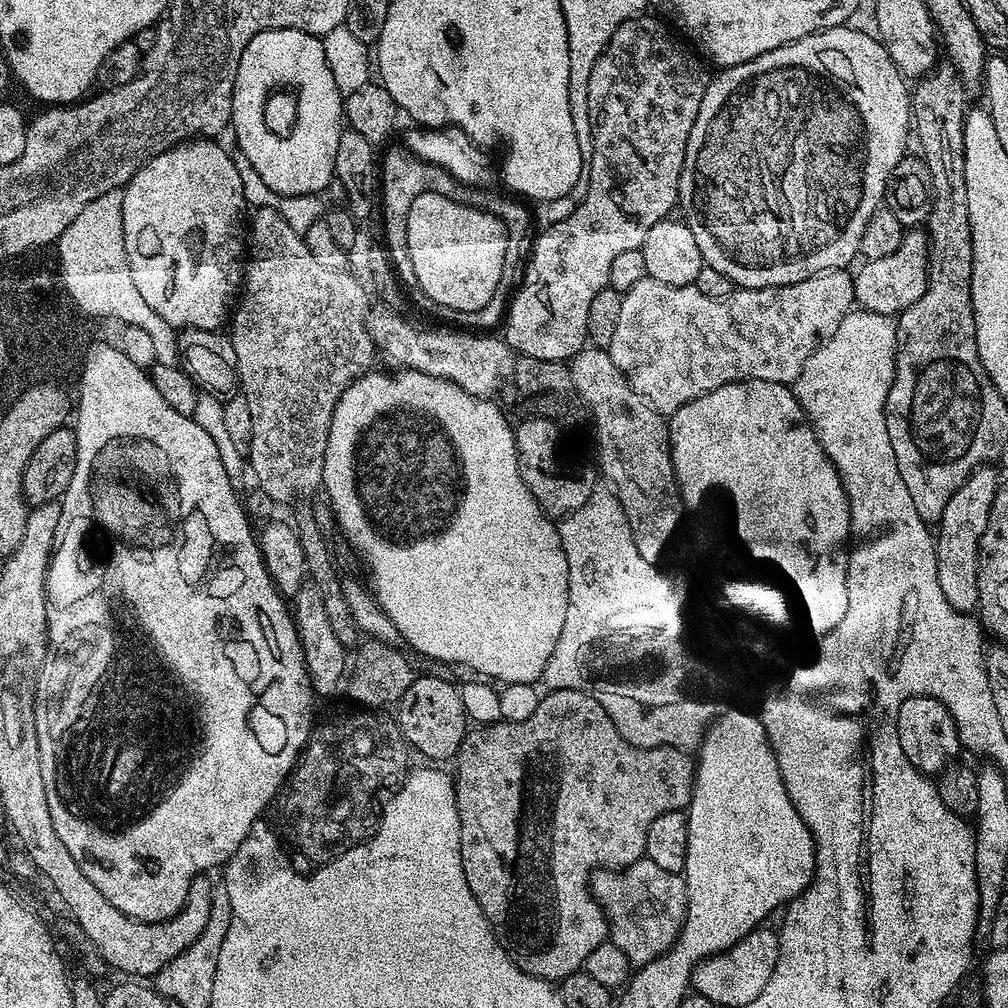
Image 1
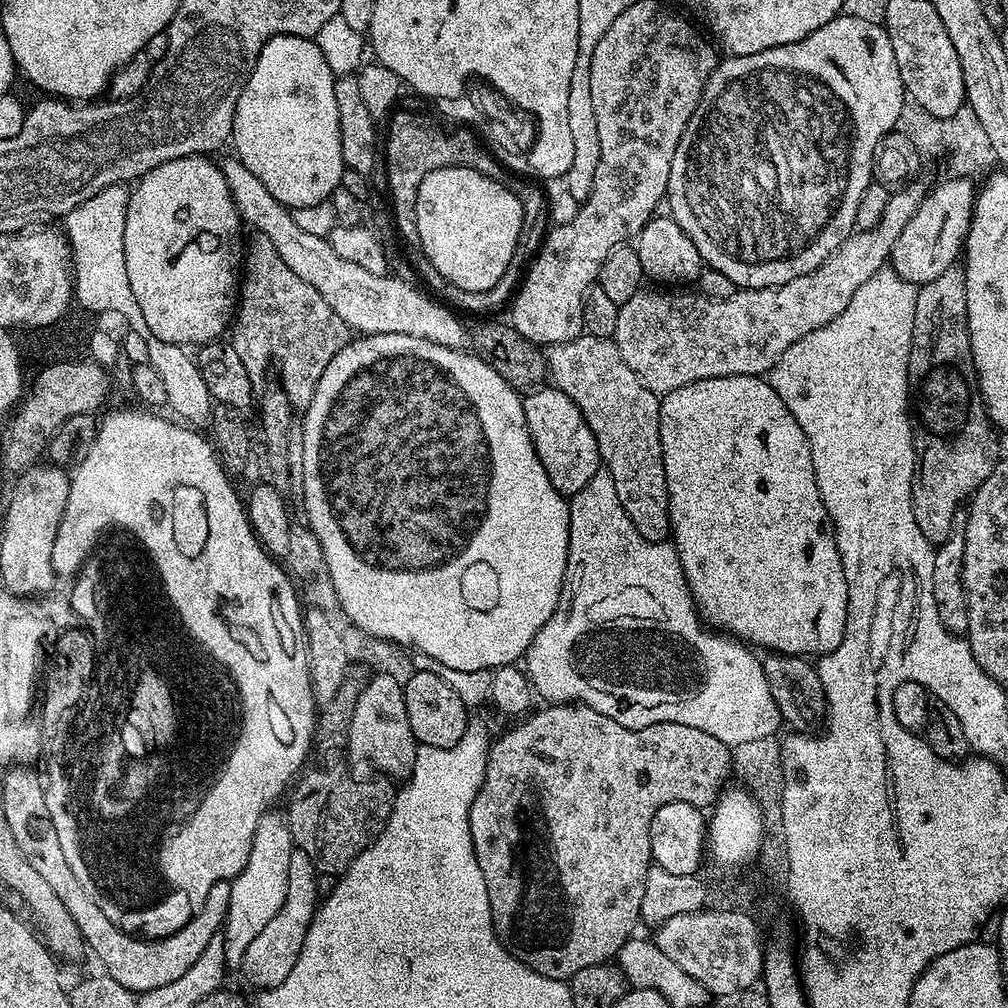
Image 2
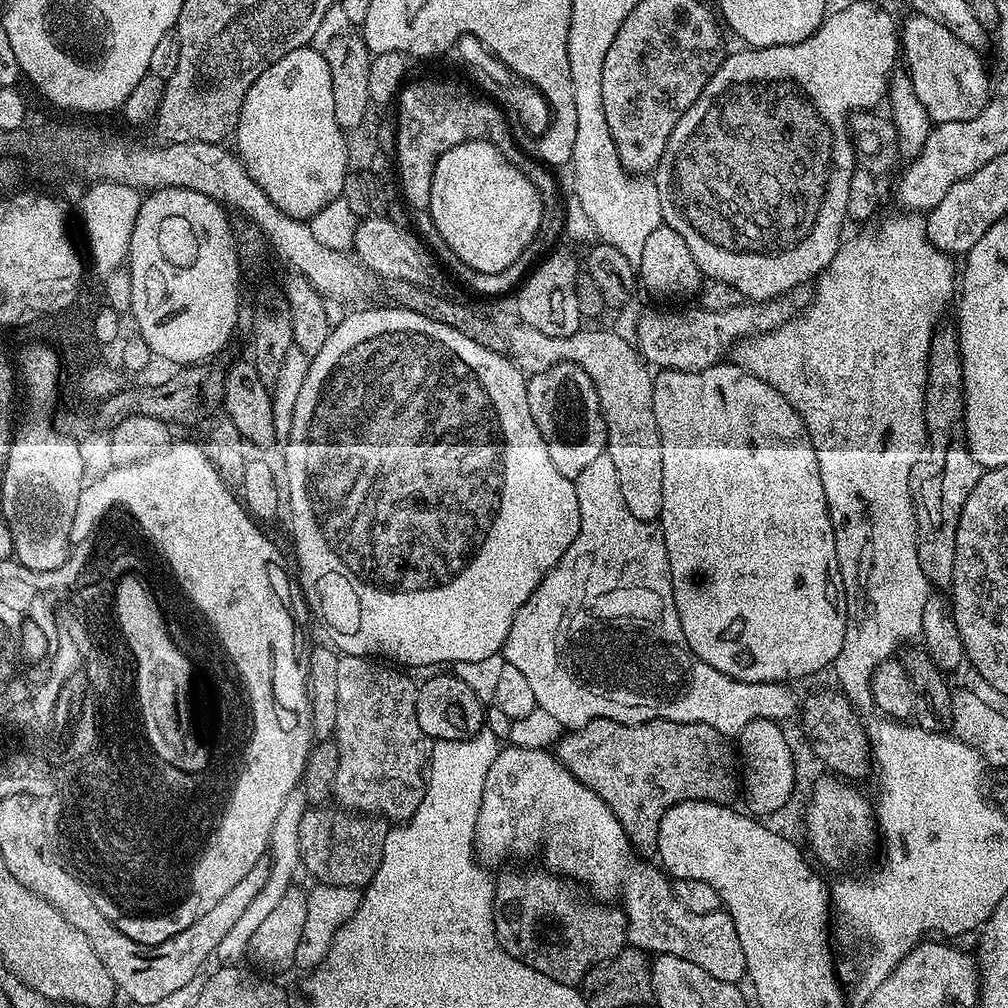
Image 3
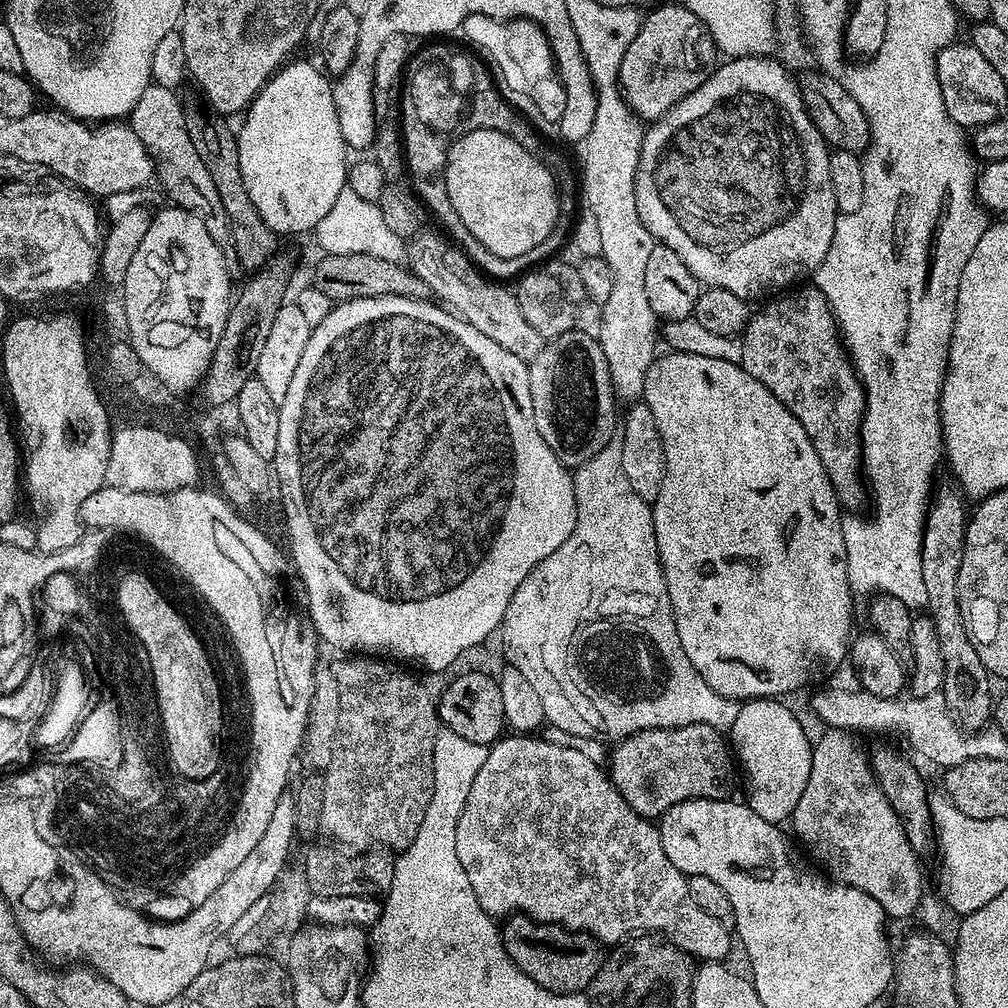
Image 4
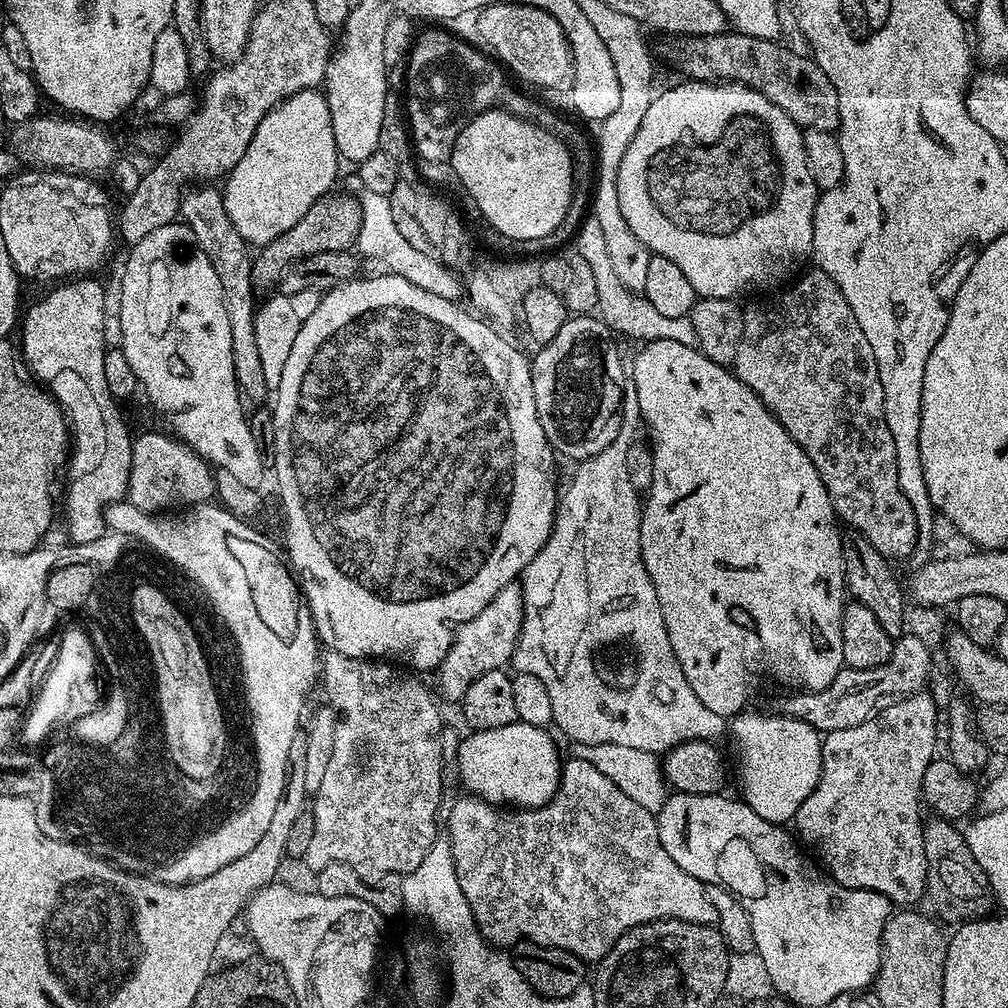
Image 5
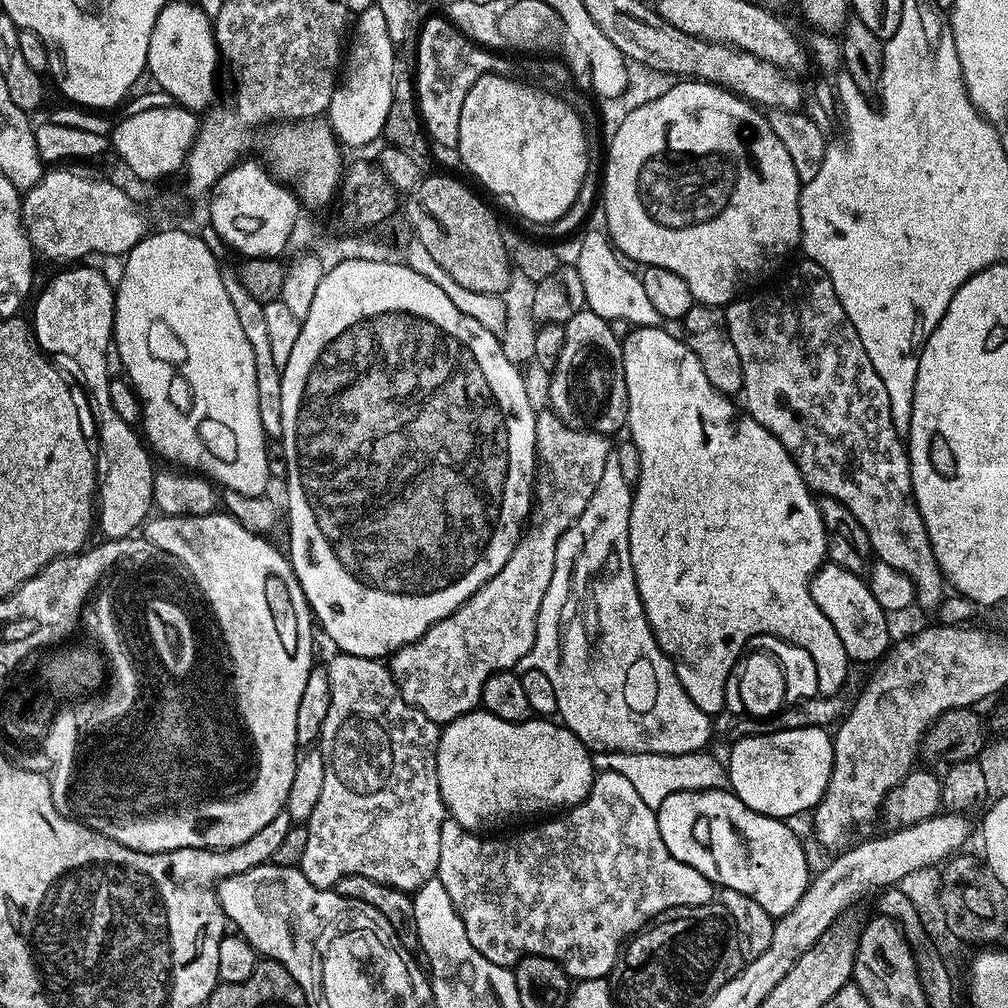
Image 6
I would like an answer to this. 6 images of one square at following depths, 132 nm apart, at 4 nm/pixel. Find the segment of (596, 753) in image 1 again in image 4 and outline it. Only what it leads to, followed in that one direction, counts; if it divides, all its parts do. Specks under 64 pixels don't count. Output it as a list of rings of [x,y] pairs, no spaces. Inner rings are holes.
[[[705,724],[644,729],[621,739],[613,752],[611,749],[606,771],[628,805],[651,821],[687,800],[727,800],[733,795],[734,756],[729,741],[720,736],[721,729]],[[513,914],[503,921],[500,937],[512,961],[538,986],[551,992],[583,993],[604,964],[605,949],[588,932],[571,932],[561,924],[544,924],[523,914]]]

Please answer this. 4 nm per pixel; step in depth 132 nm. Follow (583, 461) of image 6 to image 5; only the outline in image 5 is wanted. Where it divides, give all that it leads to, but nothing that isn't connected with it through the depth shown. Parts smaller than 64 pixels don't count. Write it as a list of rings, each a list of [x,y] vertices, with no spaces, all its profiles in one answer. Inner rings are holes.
[[[513,582],[498,590],[494,598],[490,598],[490,606],[486,606],[482,614],[455,629],[450,650],[435,673],[436,684],[441,692],[439,695],[444,695],[448,700],[463,701],[466,690],[470,682],[474,682],[474,678],[482,678],[482,674],[490,670],[503,669],[516,653],[516,643],[523,621],[524,590],[519,583]]]

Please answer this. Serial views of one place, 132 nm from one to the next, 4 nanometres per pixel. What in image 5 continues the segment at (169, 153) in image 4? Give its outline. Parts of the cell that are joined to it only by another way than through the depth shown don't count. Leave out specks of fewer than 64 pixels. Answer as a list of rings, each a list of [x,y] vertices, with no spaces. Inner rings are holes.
[[[216,186],[189,187],[180,198],[179,219],[192,231],[196,244],[210,258],[214,274],[218,274],[218,283],[222,286],[222,298],[226,302],[226,318],[230,318],[230,350],[234,354],[234,378],[243,399],[260,406],[269,399],[270,390],[266,378],[262,375],[262,362],[258,354],[258,341],[254,339],[254,322],[258,300],[252,286],[252,257],[250,246],[234,230],[234,224],[226,214],[224,194]]]

